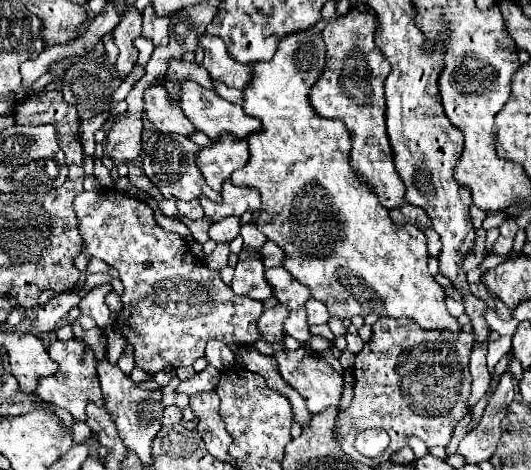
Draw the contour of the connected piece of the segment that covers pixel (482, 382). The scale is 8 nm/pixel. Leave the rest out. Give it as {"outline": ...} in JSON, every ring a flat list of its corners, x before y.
{"outline":[[475,344,473,352,471,352,471,378,473,378,473,384,471,384,471,396,467,398,467,408,471,410,479,398,485,396,485,392,489,390,489,382,491,382,491,374,487,370,487,362,485,362,485,356,487,356,487,344]]}

